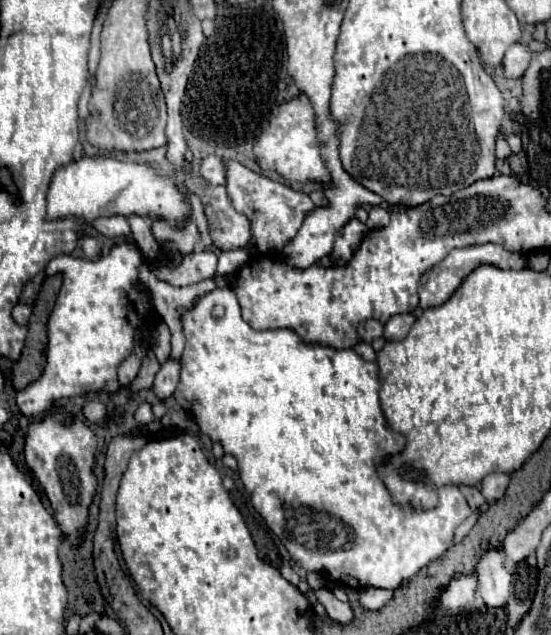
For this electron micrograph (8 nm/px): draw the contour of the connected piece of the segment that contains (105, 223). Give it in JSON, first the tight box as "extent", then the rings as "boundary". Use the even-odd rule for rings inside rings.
{"extent":[91,215,133,241],"boundary":[[[111,215],[111,217],[99,217],[99,219],[93,219],[91,225],[103,233],[105,237],[117,237],[117,239],[127,239],[127,241],[133,241],[133,235],[131,235],[131,229],[129,229],[129,223],[123,215]]]}

